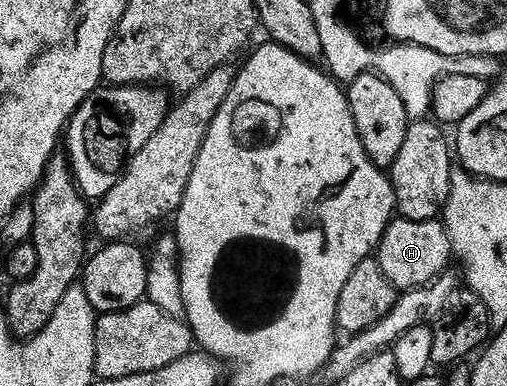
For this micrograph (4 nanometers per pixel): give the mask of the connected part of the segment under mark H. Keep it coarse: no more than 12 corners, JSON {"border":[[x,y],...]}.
{"border":[[397,217],[374,257],[403,292],[430,285],[454,255],[443,221]]}

